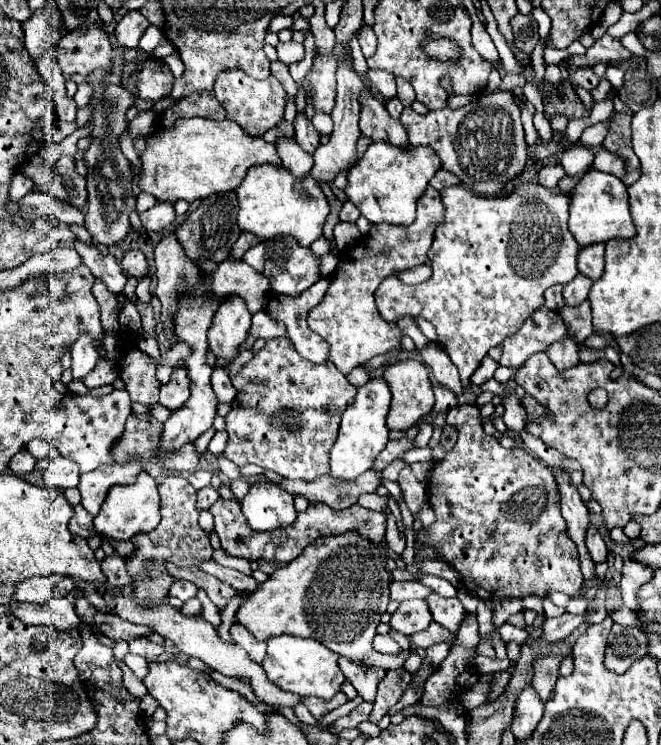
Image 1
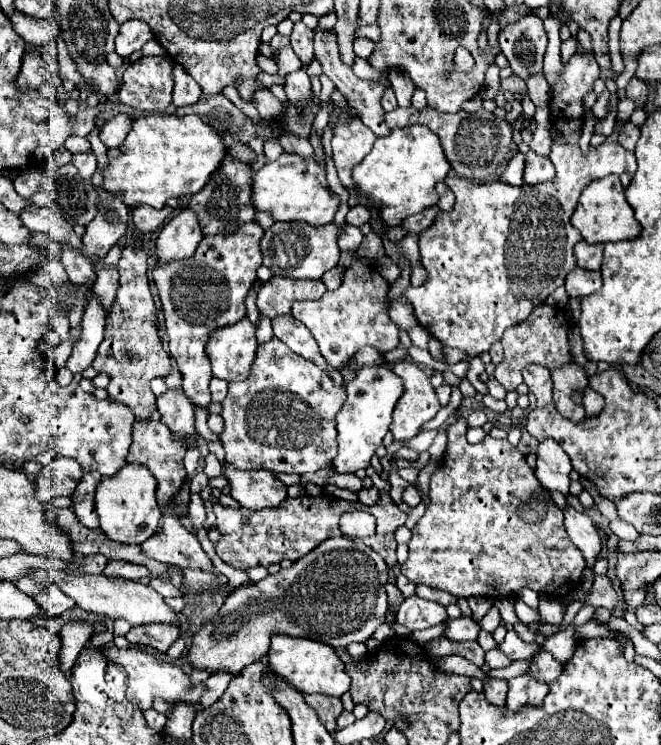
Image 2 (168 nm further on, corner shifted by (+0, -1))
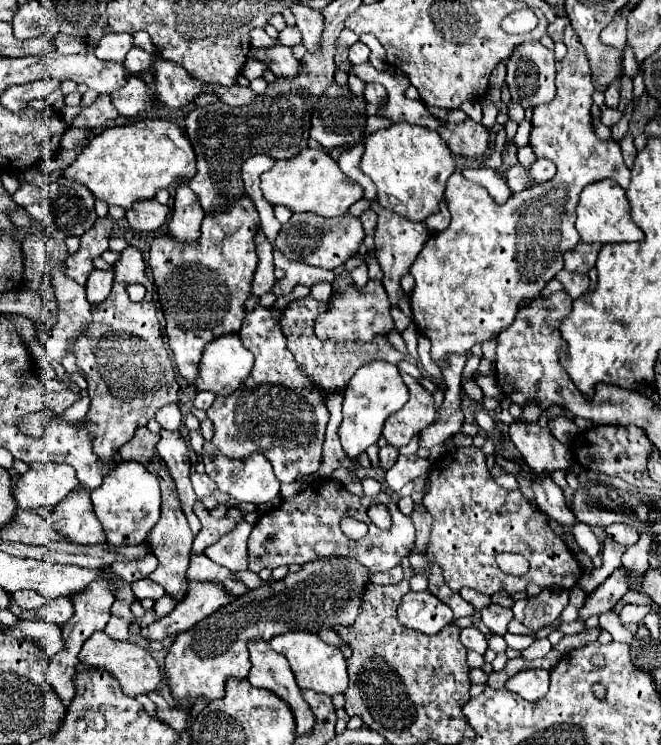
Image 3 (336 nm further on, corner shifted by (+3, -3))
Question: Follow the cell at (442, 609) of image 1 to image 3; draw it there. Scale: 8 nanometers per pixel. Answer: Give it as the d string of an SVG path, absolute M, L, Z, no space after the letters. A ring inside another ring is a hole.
M466 627L466 629L462 629L460 641L466 645L466 649L472 649L472 651L476 651L476 653L480 653L480 655L484 655L486 649L488 649L486 637L484 637L476 627Z

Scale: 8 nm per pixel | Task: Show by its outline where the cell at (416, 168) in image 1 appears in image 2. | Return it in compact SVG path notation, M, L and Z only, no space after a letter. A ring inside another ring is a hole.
M411 125L405 129L391 129L389 135L377 137L371 153L353 169L353 179L359 185L359 189L379 205L381 217L387 225L401 225L403 219L407 219L409 215L415 215L427 207L437 205L439 195L435 191L435 185L443 181L449 171L451 165L439 145L439 137L425 125Z

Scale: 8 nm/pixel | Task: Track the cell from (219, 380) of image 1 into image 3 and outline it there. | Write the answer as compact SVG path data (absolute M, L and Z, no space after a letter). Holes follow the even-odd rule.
M200 391L200 393L196 395L196 399L194 399L194 407L196 407L196 409L208 409L214 399L216 399L214 393L210 393L210 391Z

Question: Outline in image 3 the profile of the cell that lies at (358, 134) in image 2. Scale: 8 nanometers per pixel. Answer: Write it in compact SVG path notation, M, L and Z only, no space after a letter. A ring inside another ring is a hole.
M376 201L370 203L370 209L378 215L378 223L376 223L376 233L374 233L374 243L376 243L376 259L384 271L384 289L388 293L390 305L398 305L400 299L406 295L400 279L410 271L410 265L414 263L414 259L418 257L422 245L426 243L426 237L430 237L430 231L426 229L426 225L422 223L414 223L414 221L406 221L404 217L398 217L396 213L390 213L386 209L382 209Z

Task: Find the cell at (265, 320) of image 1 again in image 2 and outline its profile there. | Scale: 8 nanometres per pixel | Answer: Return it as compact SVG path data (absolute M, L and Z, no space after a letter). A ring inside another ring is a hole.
M279 315L273 319L273 333L277 339L281 339L293 353L317 363L337 385L343 385L343 375L341 371L333 371L333 367L329 367L325 363L325 359L321 359L321 353L317 351L317 341L313 339L313 335L309 335L309 331L297 323L291 315Z

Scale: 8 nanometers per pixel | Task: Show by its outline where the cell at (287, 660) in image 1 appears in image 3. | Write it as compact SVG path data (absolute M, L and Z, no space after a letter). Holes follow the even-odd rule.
M282 633L270 641L272 649L284 655L292 667L292 673L296 677L296 683L300 689L312 689L316 693L324 695L336 695L344 693L348 687L348 675L346 675L346 661L342 657L342 651L326 645L318 635L312 633Z

